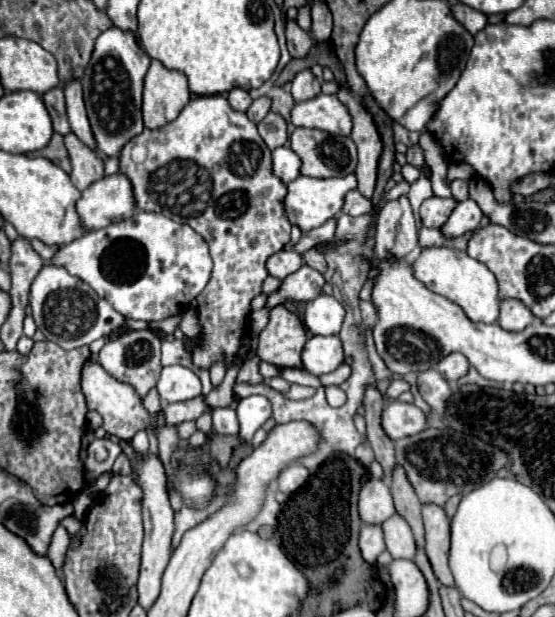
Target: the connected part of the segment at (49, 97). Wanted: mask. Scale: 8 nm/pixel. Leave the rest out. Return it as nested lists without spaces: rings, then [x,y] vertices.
[[[61,86],[51,88],[51,90],[45,92],[41,98],[43,98],[45,106],[47,106],[47,112],[49,112],[51,120],[53,120],[55,132],[67,134],[71,128],[69,128],[67,114],[65,114],[65,96],[63,96],[63,88],[61,88]]]

